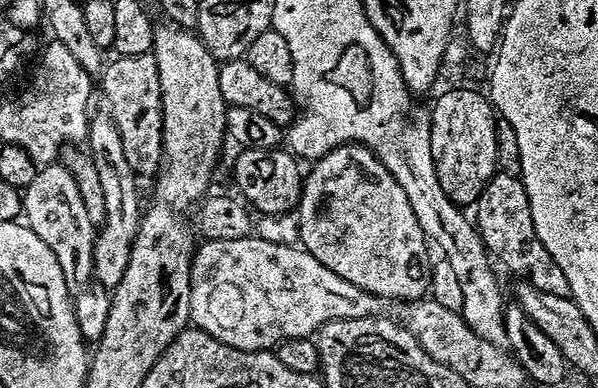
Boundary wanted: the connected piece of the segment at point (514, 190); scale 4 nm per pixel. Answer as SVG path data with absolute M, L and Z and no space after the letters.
M498 170L482 189L475 210L475 226L485 243L485 249L500 266L502 263L507 270L521 275L517 277L535 285L535 289L543 293L555 293L555 297L570 297L567 273L563 273L563 269L555 265L555 257L551 257L551 253L543 249L543 241L539 241L535 233L527 189L520 177Z

